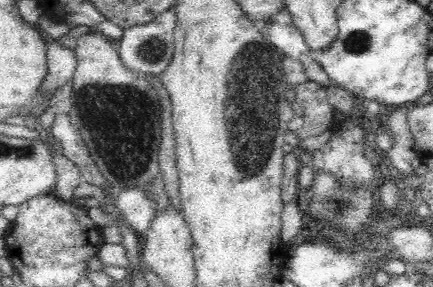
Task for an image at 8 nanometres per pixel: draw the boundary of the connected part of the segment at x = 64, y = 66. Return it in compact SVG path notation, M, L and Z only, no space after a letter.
M56 40L46 45L46 74L38 93L49 95L71 80L76 68L73 50L59 46Z

